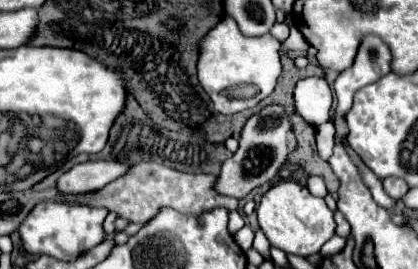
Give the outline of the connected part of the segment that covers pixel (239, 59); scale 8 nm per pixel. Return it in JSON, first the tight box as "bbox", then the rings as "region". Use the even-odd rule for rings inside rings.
{"bbox":[198,17,282,115],"region":[[[224,17],[200,43],[200,59],[198,59],[198,81],[208,97],[212,99],[214,107],[222,115],[234,115],[244,109],[252,109],[258,105],[264,97],[268,97],[274,87],[276,79],[282,71],[280,63],[280,41],[276,41],[272,35],[260,35],[260,37],[246,37],[238,29],[238,23],[232,17]],[[238,85],[254,85],[256,95],[250,99],[238,99],[232,97],[230,91]]]}

